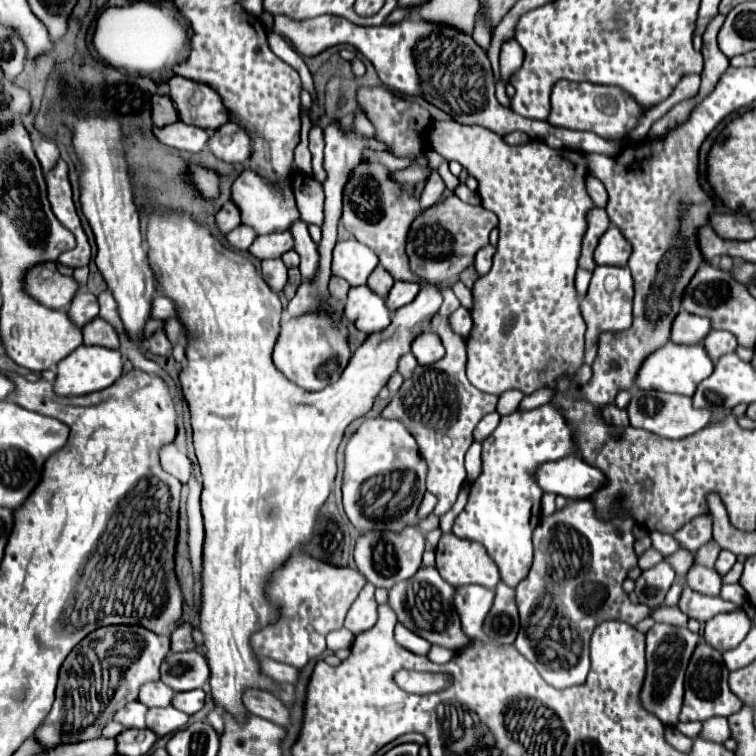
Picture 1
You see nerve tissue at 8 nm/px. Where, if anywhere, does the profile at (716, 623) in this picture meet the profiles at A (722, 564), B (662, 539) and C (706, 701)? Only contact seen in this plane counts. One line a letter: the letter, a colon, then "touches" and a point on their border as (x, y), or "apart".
A: apart
B: apart
C: touches (712, 646)

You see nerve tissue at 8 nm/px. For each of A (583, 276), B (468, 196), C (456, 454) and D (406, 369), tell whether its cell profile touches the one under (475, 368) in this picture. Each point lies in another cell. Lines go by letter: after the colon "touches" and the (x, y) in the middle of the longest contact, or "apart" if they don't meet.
A: touches (574, 285)
B: touches (479, 196)
C: touches (468, 379)
D: apart

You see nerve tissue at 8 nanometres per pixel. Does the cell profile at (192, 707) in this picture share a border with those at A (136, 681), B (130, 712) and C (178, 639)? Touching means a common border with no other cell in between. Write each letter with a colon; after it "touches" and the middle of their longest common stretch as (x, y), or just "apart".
A: apart
B: apart
C: apart

